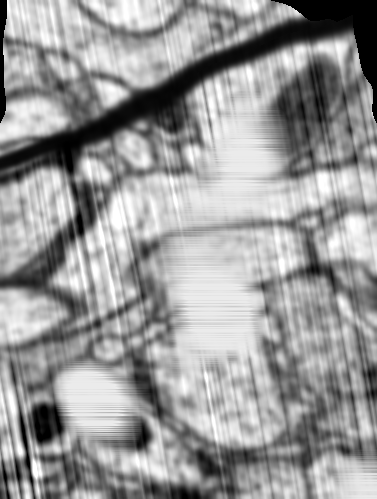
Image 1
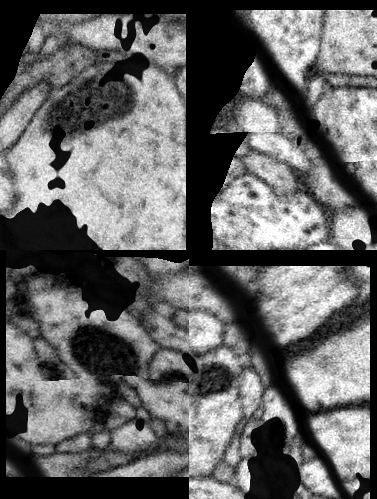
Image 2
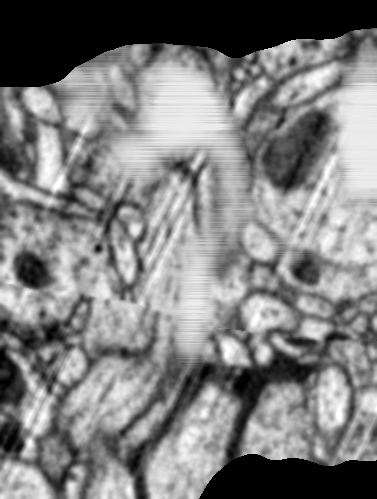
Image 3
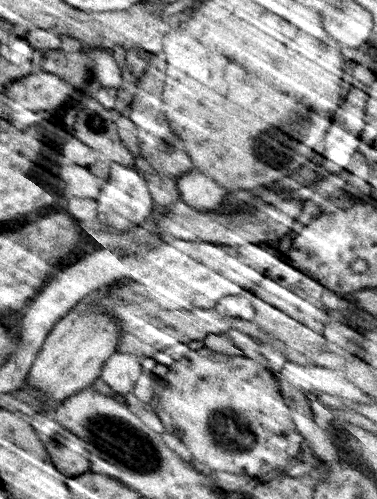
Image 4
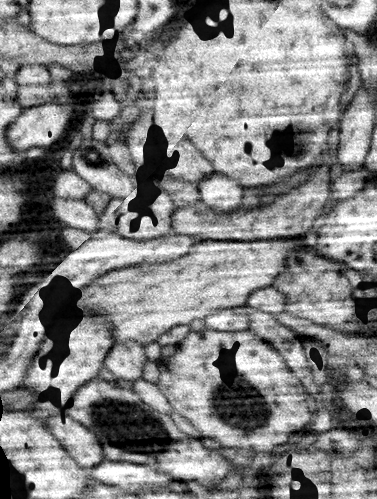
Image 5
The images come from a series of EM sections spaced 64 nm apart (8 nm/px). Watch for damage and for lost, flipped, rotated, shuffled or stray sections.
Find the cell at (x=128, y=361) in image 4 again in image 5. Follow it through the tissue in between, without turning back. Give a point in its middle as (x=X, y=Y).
(x=126, y=361)

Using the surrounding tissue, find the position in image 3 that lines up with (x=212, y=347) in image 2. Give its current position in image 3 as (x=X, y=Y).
(x=280, y=257)

